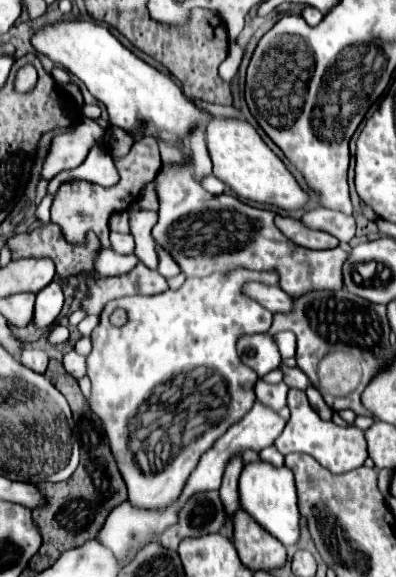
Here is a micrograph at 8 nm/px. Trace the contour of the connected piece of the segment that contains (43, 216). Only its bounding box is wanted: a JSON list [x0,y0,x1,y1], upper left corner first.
[36,195,56,225]

